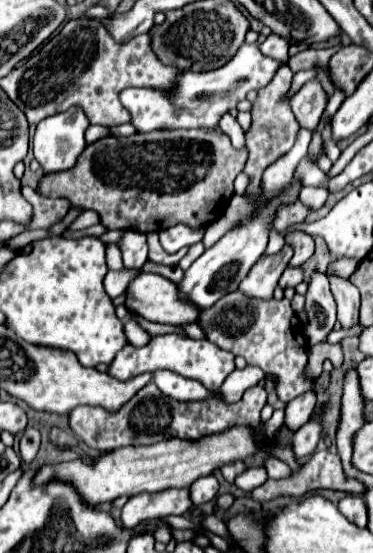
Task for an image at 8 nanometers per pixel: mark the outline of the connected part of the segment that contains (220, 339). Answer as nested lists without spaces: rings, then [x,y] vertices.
[[[240,291],[228,293],[216,305],[202,311],[198,325],[204,329],[208,341],[216,343],[218,347],[222,347],[222,349],[226,349],[234,355],[244,357],[248,365],[258,365],[266,375],[268,373],[276,375],[278,377],[276,391],[278,391],[278,397],[282,401],[288,403],[294,397],[298,397],[300,393],[304,393],[308,389],[314,389],[314,383],[304,379],[304,375],[302,375],[306,359],[308,359],[308,343],[306,343],[306,337],[304,337],[302,323],[296,317],[296,313],[292,311],[288,299],[282,299],[282,301],[276,301],[276,299],[272,299],[272,301],[248,301],[248,297],[244,297]]]

